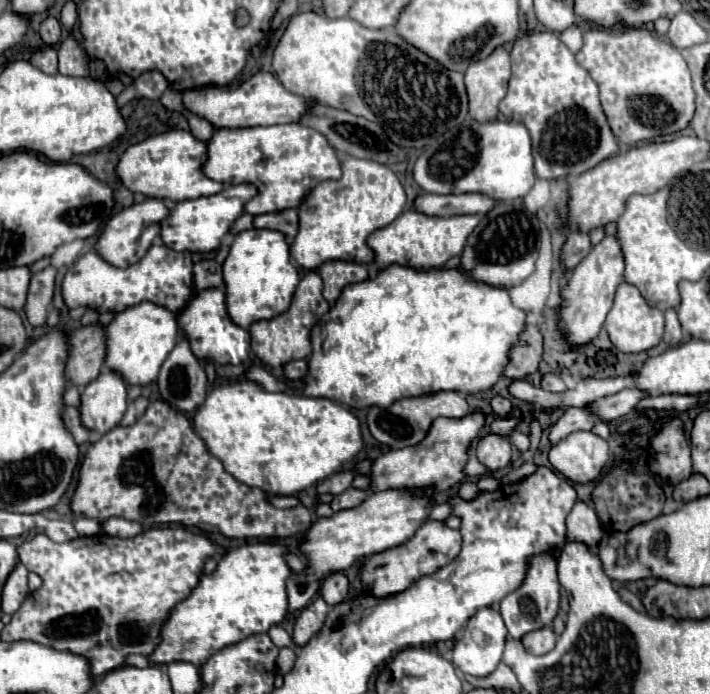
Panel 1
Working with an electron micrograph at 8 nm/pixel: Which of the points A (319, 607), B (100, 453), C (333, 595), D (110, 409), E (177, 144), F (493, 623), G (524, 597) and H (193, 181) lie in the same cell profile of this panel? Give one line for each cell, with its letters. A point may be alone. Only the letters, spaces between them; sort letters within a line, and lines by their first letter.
A
B
C
D
E H
F
G

